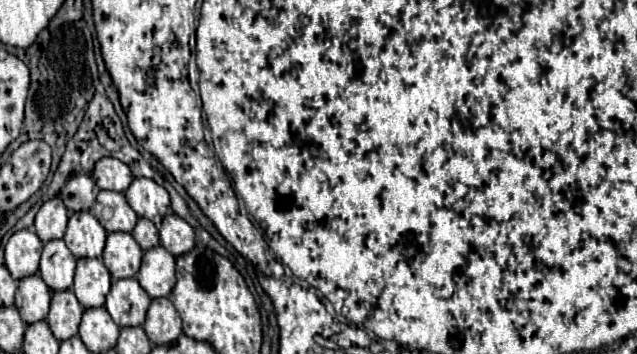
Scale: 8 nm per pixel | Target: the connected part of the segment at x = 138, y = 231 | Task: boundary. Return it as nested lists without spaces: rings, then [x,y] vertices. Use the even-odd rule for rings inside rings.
[[[140,218],[138,220],[136,228],[132,230],[132,236],[134,236],[134,240],[138,242],[138,246],[142,250],[150,250],[150,248],[156,248],[160,244],[156,226],[150,220],[146,220],[146,218]]]

